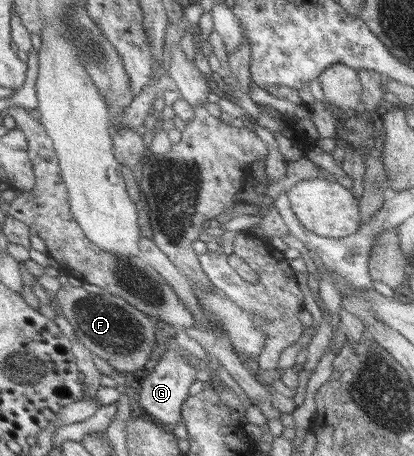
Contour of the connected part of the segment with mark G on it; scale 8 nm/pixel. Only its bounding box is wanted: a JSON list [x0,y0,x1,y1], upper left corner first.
[136,344,195,427]

